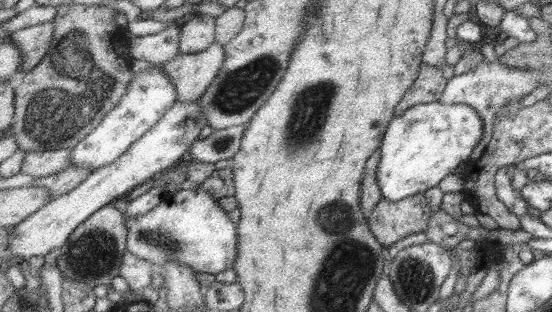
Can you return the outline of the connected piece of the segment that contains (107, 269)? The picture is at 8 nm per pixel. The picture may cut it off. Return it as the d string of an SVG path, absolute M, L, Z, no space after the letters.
M109 204L94 211L71 232L63 247L59 247L55 268L62 278L69 278L87 286L110 284L118 274L121 258L127 249L125 215Z

